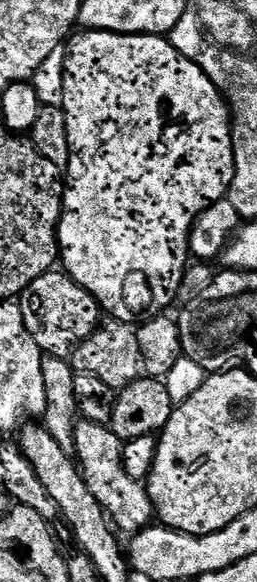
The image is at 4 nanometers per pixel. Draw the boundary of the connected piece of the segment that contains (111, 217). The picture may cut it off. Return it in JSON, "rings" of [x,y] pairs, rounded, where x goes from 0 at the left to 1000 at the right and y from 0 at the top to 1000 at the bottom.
{"rings":[[[327,52],[284,57],[257,81],[265,93],[253,103],[241,187],[257,199],[257,227],[272,234],[272,275],[257,287],[249,363],[233,368],[226,397],[241,464],[319,495],[335,495],[350,509],[366,509],[409,541],[529,557],[549,550],[634,541],[654,533],[650,526],[681,515],[685,503],[704,503],[716,471],[739,455],[747,388],[794,361],[887,338],[887,325],[911,309],[903,198],[872,174],[872,163],[825,143],[817,131],[802,131],[802,124],[786,124],[770,110],[696,93],[650,64],[615,58],[447,58],[409,52]]]}

